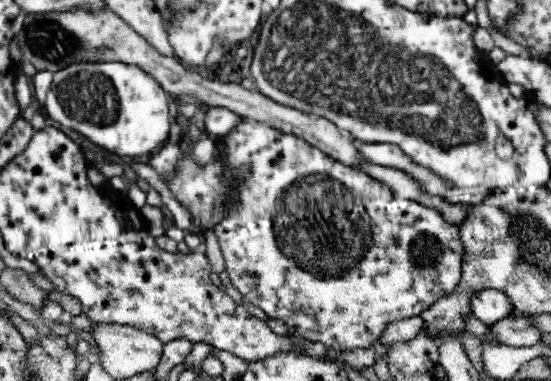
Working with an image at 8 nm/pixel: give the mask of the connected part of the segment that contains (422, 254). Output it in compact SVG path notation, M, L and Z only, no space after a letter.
M239 117L240 120L228 130L223 138L217 139L217 156L220 162L219 183L223 187L220 220L212 224L212 231L219 238L220 249L226 260L226 271L231 283L244 296L246 303L259 306L270 318L283 320L292 336L303 336L313 342L322 342L335 352L344 353L357 349L373 349L381 344L381 338L389 324L421 316L439 299L449 297L462 279L466 262L466 246L463 244L461 229L451 222L440 208L425 206L414 198L397 196L390 186L373 178L360 167L341 163L330 155L325 155L317 146L305 139L285 134L265 122Z

